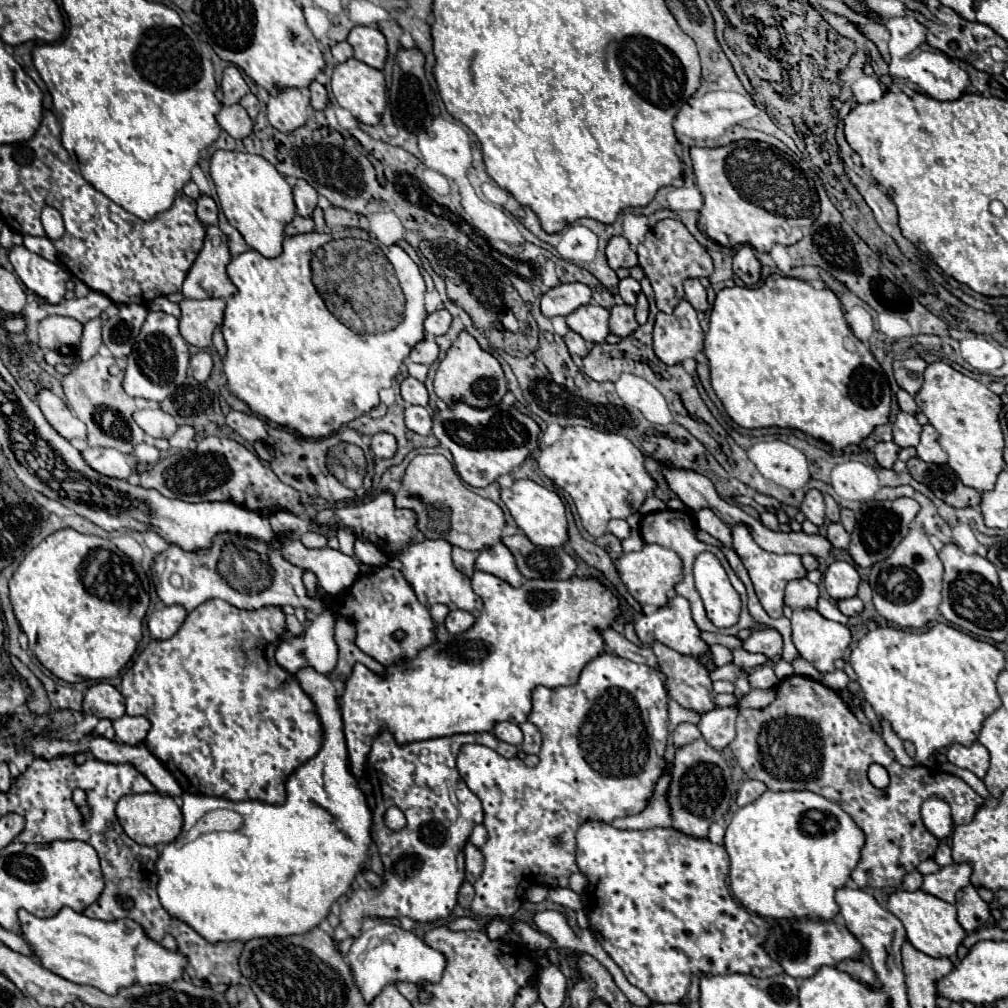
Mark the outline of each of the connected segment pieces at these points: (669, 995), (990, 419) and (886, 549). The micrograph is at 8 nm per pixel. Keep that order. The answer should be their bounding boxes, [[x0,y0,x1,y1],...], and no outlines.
[[577,820,783,1002],[915,362,1003,492],[847,496,921,568]]

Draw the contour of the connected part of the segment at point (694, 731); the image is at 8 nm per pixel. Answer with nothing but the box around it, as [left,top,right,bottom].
[671,724,701,748]

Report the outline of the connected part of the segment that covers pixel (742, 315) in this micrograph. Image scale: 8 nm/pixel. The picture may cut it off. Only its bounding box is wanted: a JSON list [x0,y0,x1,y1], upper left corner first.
[705,274,891,450]

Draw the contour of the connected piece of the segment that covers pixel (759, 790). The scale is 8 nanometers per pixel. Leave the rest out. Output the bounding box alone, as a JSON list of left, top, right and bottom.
[737,780,767,806]

